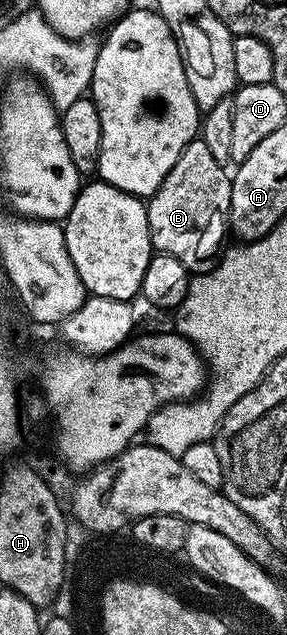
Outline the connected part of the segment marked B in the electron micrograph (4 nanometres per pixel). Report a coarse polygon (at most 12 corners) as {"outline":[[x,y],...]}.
{"outline":[[192,139],[148,196],[154,252],[211,270],[230,172]]}

